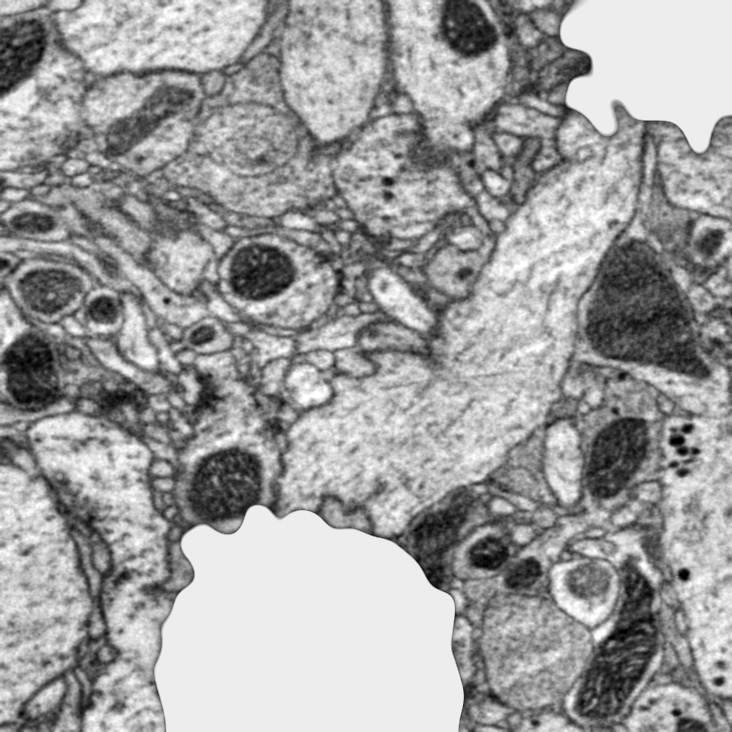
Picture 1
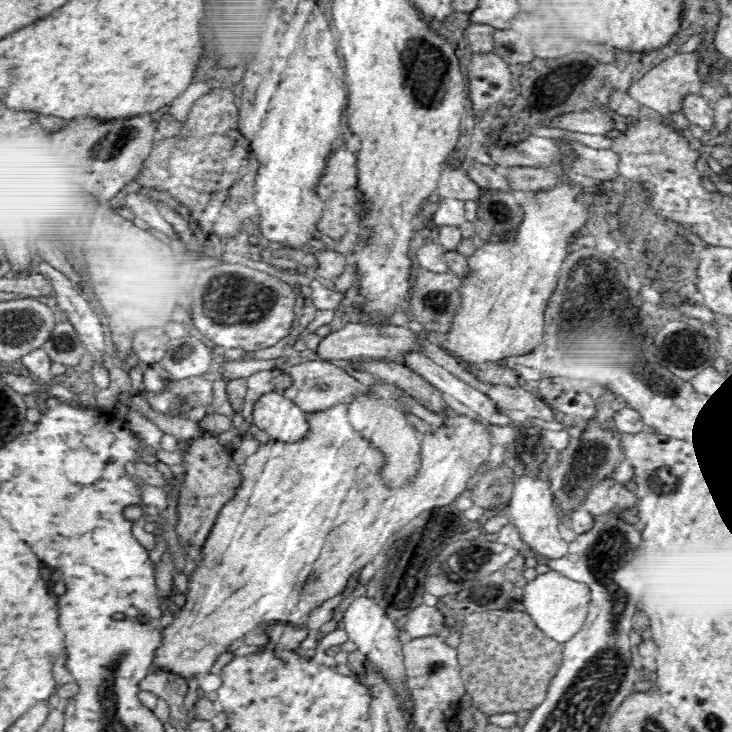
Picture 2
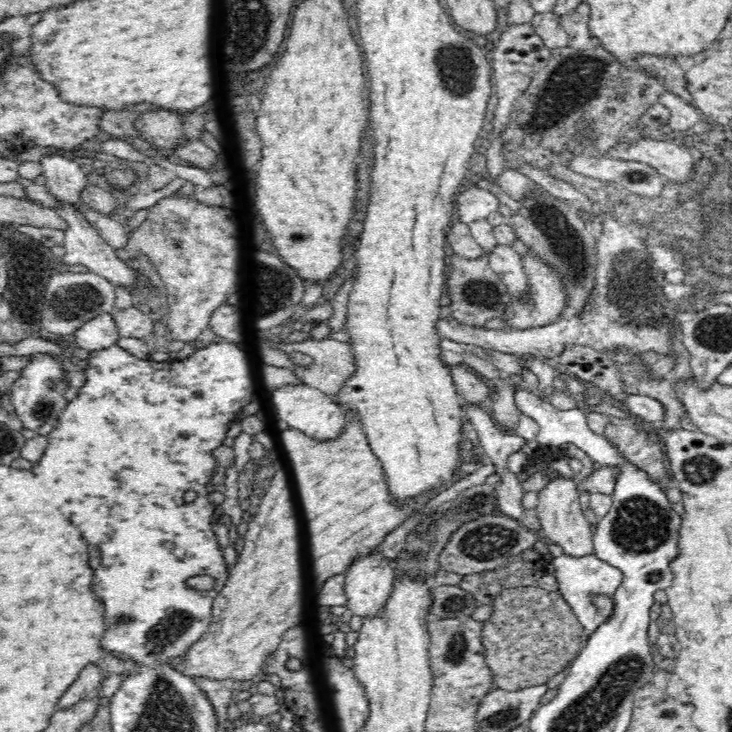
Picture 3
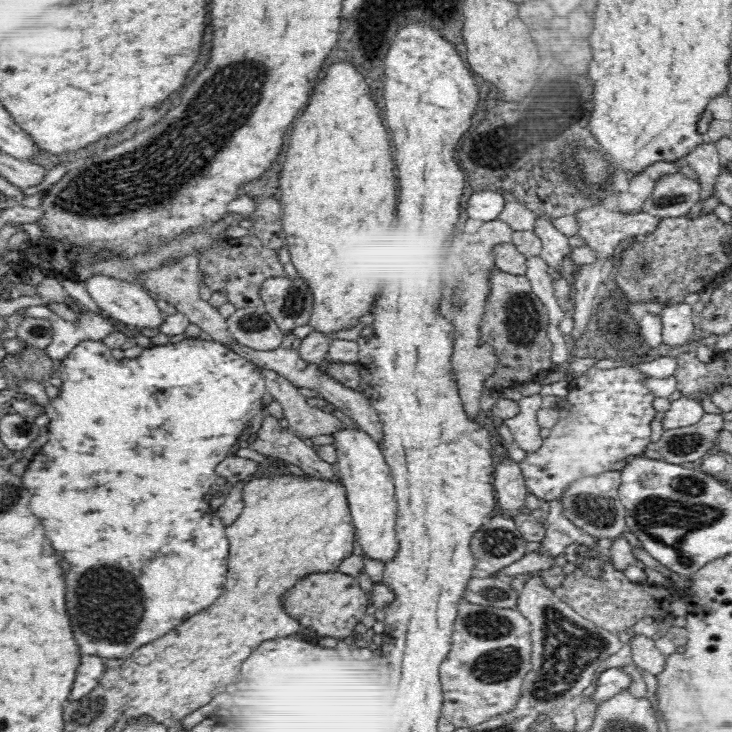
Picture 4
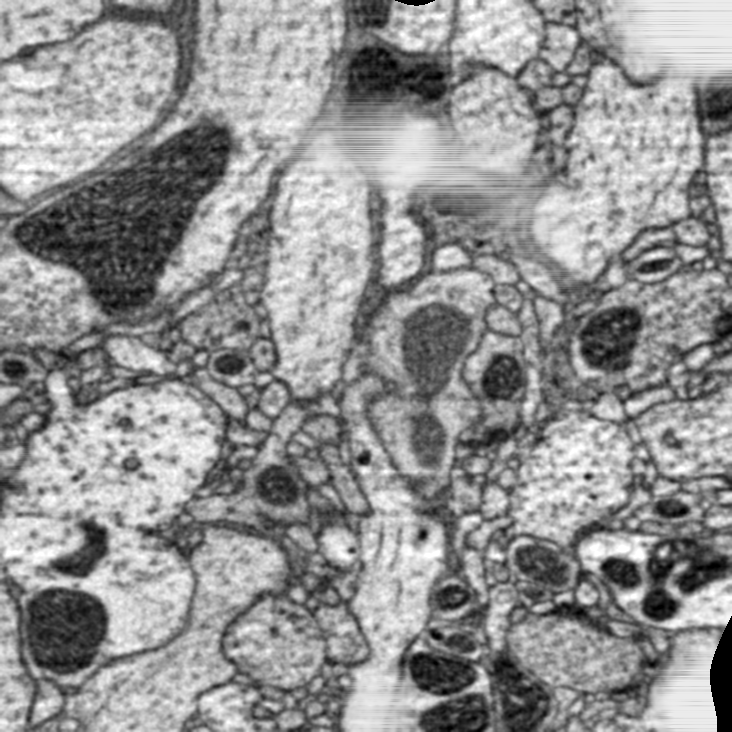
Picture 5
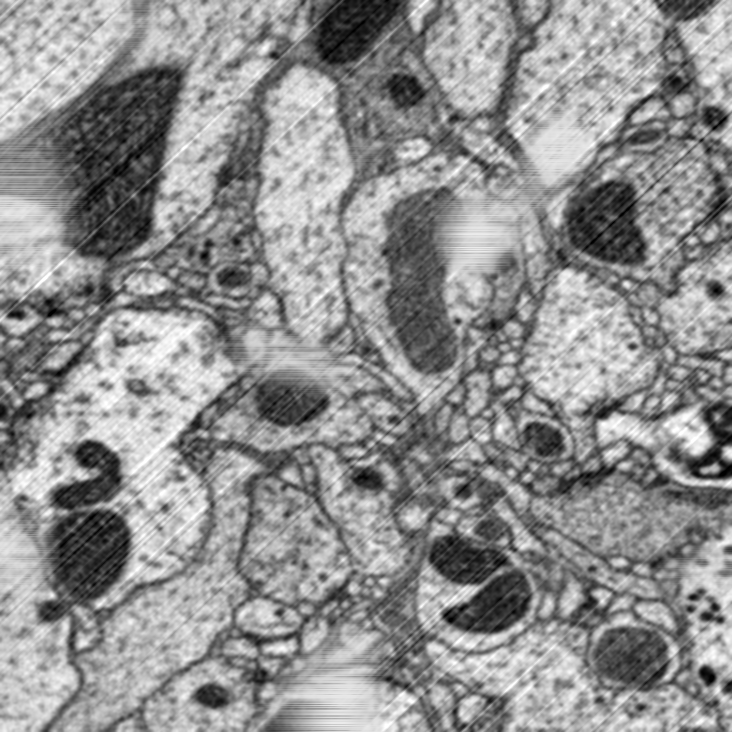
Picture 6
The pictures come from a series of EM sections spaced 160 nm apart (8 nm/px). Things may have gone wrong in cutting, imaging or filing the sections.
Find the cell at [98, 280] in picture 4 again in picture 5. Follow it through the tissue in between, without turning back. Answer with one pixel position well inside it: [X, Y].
[129, 352]

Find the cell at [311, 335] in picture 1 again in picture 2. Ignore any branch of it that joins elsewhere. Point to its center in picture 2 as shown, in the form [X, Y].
[354, 340]

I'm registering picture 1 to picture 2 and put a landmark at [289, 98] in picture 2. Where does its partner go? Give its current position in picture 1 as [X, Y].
[333, 75]

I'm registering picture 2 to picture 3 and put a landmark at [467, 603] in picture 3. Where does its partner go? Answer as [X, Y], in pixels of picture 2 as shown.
[451, 620]

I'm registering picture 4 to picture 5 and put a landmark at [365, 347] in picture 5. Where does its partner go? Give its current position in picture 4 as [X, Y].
[392, 301]

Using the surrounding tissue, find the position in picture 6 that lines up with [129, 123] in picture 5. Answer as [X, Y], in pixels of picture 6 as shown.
[100, 48]

